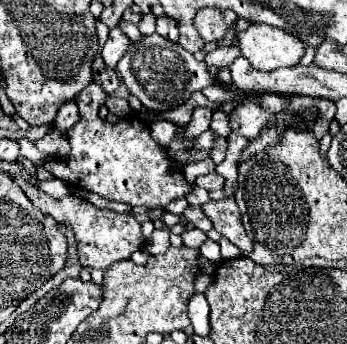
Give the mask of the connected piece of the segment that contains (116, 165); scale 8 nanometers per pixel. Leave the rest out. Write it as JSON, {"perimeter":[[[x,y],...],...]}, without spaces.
{"perimeter":[[[90,82],[80,96],[76,96],[76,106],[80,120],[66,132],[70,142],[70,154],[48,156],[44,168],[82,190],[100,194],[106,200],[128,202],[132,206],[164,208],[174,198],[184,198],[188,182],[182,172],[172,174],[172,162],[166,158],[166,150],[158,146],[150,136],[150,126],[137,116],[121,119],[118,124],[110,124],[98,116],[100,104],[106,94],[100,84]]]}

